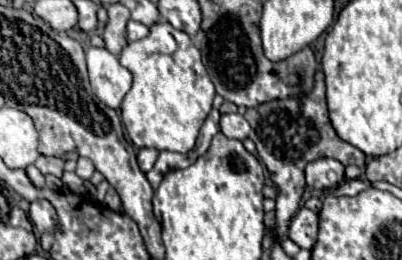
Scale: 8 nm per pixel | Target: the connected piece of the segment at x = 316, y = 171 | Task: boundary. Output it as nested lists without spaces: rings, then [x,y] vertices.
[[[317,159],[311,161],[305,169],[307,185],[317,191],[329,191],[339,187],[345,181],[345,167],[335,159]]]

